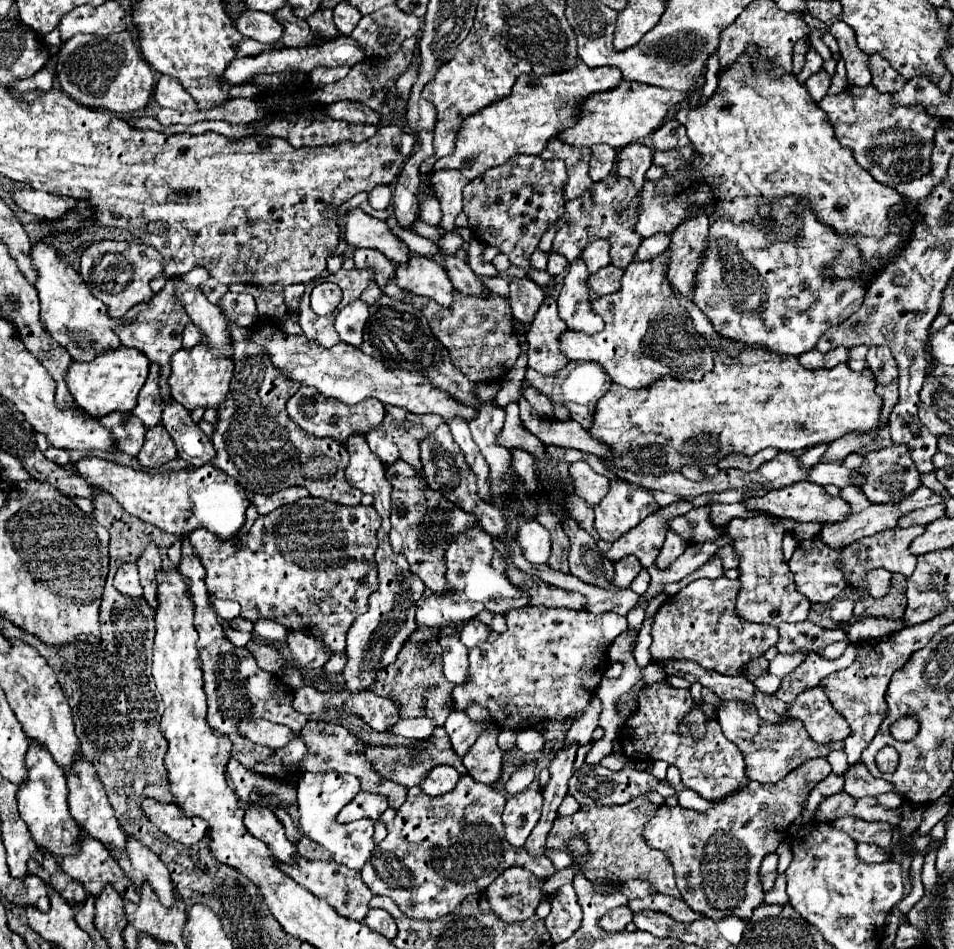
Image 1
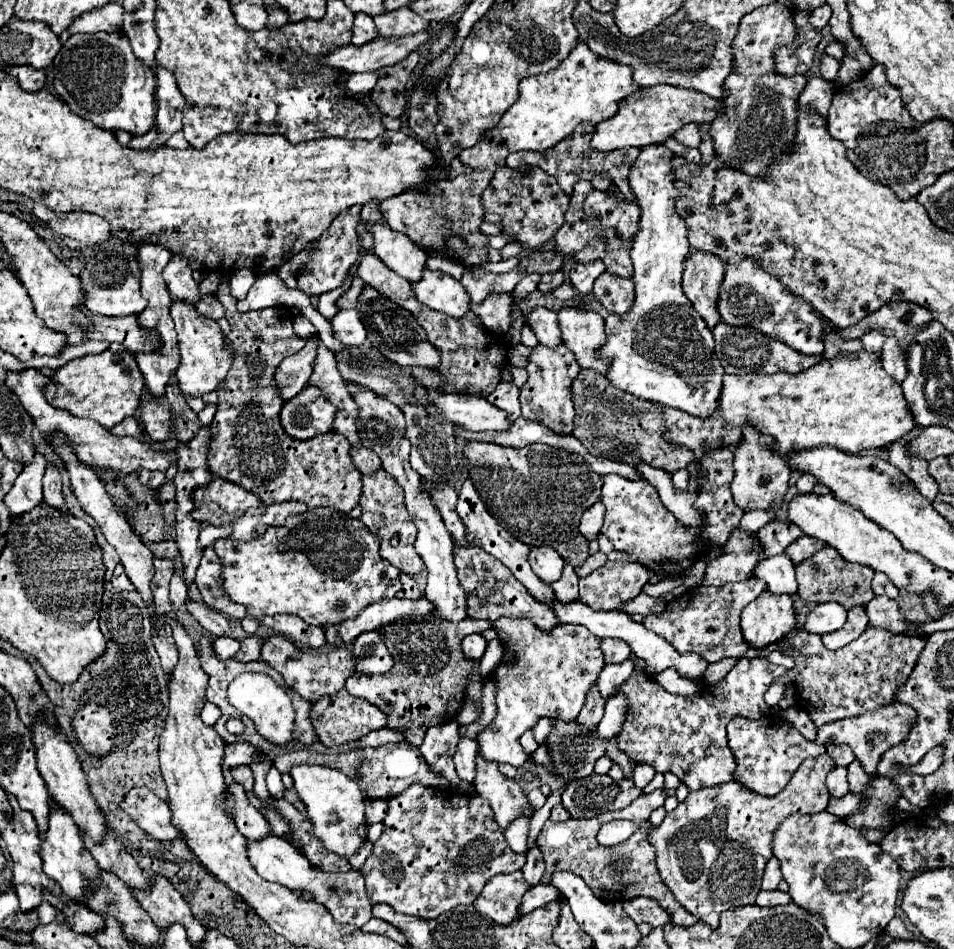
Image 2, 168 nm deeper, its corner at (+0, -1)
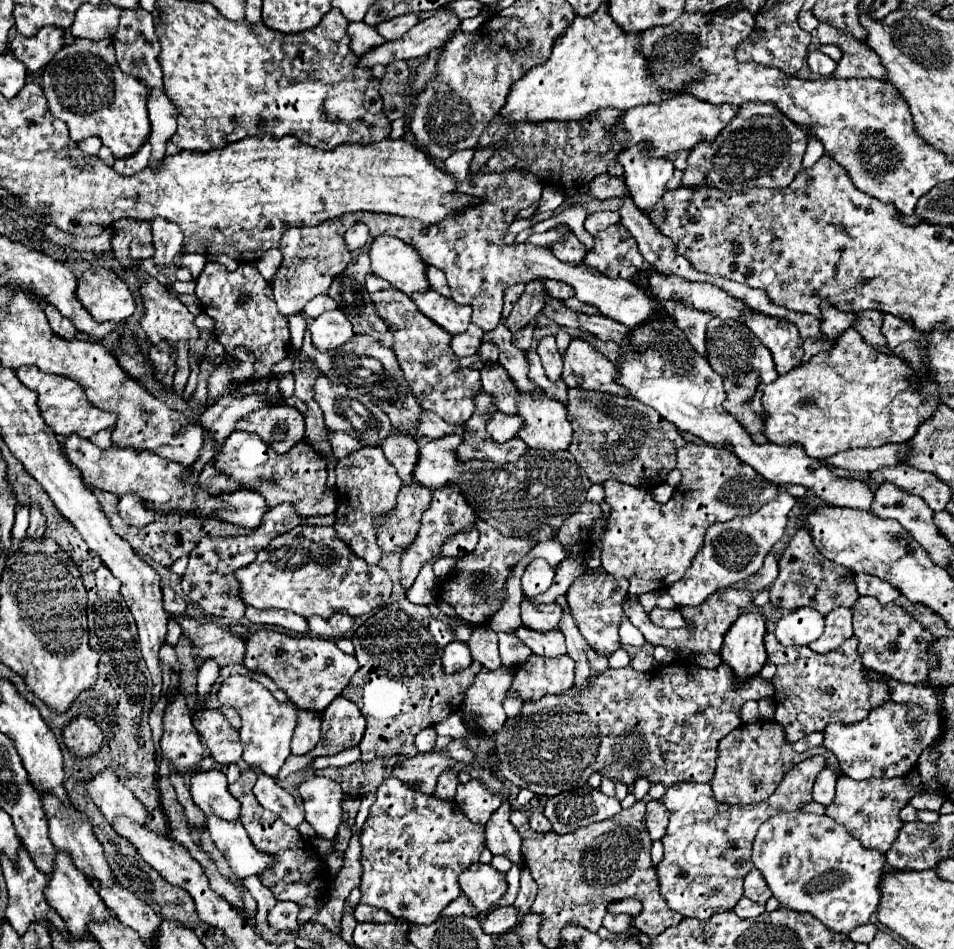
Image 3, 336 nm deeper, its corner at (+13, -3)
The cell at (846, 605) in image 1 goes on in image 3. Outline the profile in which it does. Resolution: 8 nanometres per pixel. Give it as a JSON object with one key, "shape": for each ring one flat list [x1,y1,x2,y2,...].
{"shape":[[804,606,782,616,776,624,776,640,784,646,808,646,824,632,824,614,816,608]]}

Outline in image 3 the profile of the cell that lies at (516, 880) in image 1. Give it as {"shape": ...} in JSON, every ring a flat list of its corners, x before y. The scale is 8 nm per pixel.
{"shape":[[476,864,464,870,460,874,460,886,478,914,486,914,496,908,508,890,506,876,492,864]]}

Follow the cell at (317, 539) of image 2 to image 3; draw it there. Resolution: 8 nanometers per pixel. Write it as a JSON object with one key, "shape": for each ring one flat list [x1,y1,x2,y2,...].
{"shape":[[300,524,290,532,274,538,264,550,258,552,256,560,244,568,236,570,236,580,240,582,240,600,246,606,254,606,260,610,282,608,304,618,322,616,330,618,336,612,346,612,352,616,362,616,372,612,378,606,384,606,392,594,392,580,384,568,370,568,360,556,356,556,346,542,336,536,332,526,312,526]]}

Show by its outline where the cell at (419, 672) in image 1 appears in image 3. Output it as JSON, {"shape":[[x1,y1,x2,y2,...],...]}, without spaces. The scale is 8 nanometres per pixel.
{"shape":[[406,598,372,610,372,614,360,622,352,634,360,668,342,690,342,696,352,700,368,720,360,742,360,760,368,762,392,754,416,756,414,736,442,722,448,714,458,712,464,690,482,664,472,662,466,670,446,674,442,654,452,640,454,630,450,626,438,622,426,606,416,606]]}

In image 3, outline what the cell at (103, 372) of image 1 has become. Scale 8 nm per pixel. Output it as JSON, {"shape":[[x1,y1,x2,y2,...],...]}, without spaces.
{"shape":[[22,366,22,368,16,370,16,374,18,374,20,382,26,388,30,388,30,390,34,390,38,394,38,408,40,408,42,418,48,418,46,424,60,436,68,436,68,434,76,432,82,438,90,438,92,434,96,434,96,432,100,432,104,428,112,428,116,424,116,420,118,420,116,414,96,408,88,400,84,388,78,382,70,380,70,378,44,374,42,370,36,370,36,366]]}

